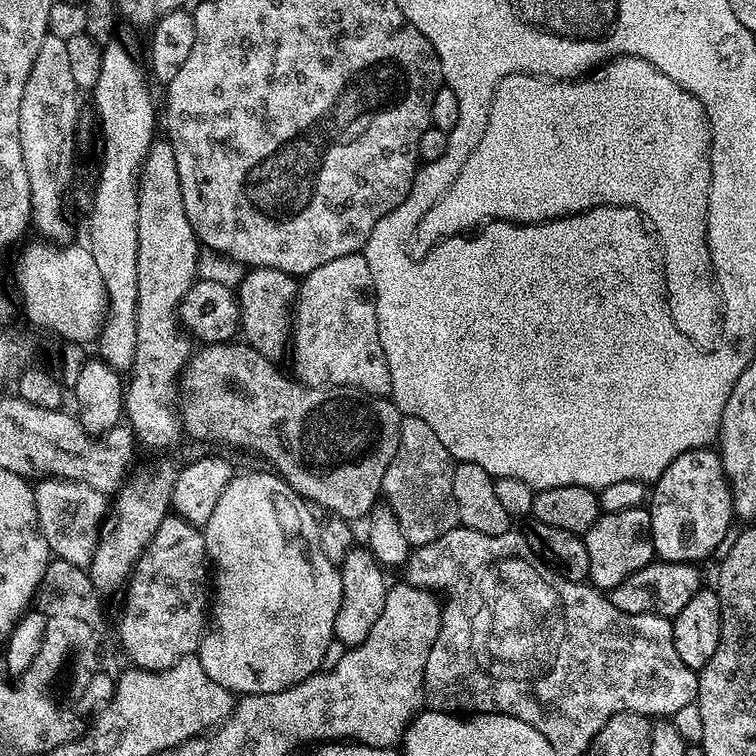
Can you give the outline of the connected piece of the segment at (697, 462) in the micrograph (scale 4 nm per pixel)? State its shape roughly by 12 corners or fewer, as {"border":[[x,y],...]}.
{"border":[[719,451],[678,454],[650,488],[656,556],[690,564],[734,527]]}

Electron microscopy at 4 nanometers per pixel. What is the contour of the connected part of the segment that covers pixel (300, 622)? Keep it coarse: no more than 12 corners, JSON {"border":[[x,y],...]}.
{"border":[[233,475],[202,529],[202,670],[240,696],[324,668],[342,602],[313,509]]}

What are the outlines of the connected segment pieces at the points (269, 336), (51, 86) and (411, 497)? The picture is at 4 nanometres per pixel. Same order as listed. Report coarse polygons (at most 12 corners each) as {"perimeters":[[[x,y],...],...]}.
{"perimeters":[[[249,267],[240,332],[267,360],[289,351],[297,277]],[[66,40],[30,66],[18,126],[32,224],[67,241],[78,89]],[[401,419],[382,496],[409,545],[460,524],[454,459]]]}

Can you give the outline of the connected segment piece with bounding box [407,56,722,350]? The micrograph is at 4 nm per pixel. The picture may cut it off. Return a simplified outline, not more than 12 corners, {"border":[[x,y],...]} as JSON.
{"border":[[637,56],[503,76],[408,240],[636,208],[670,318],[720,343],[712,131]]}

